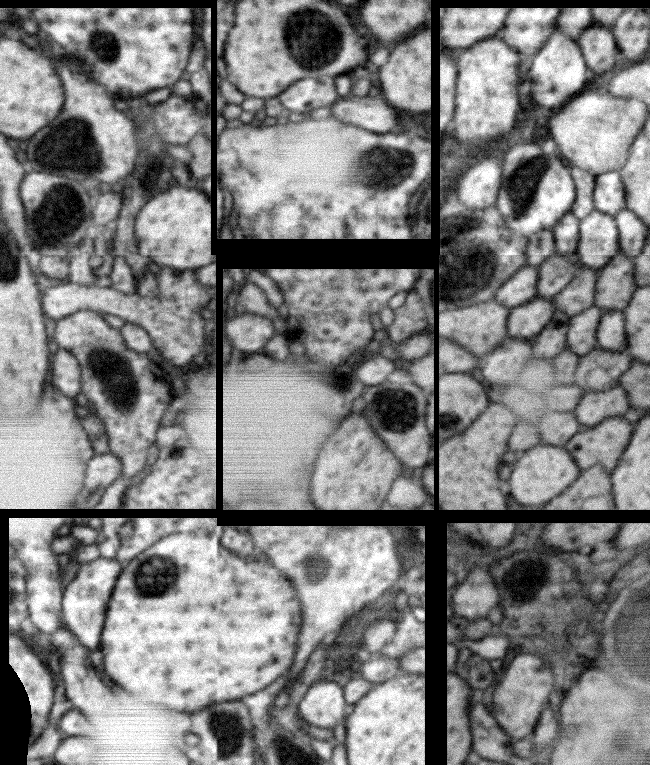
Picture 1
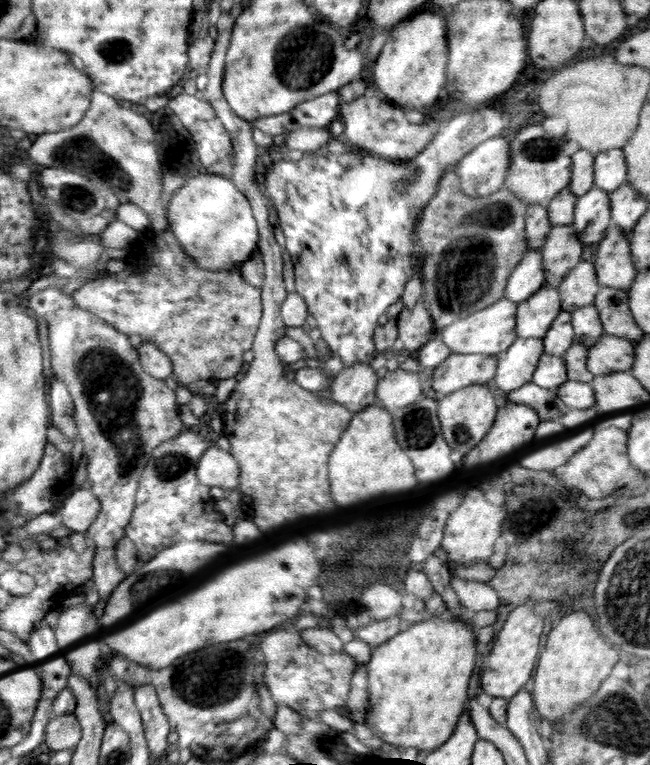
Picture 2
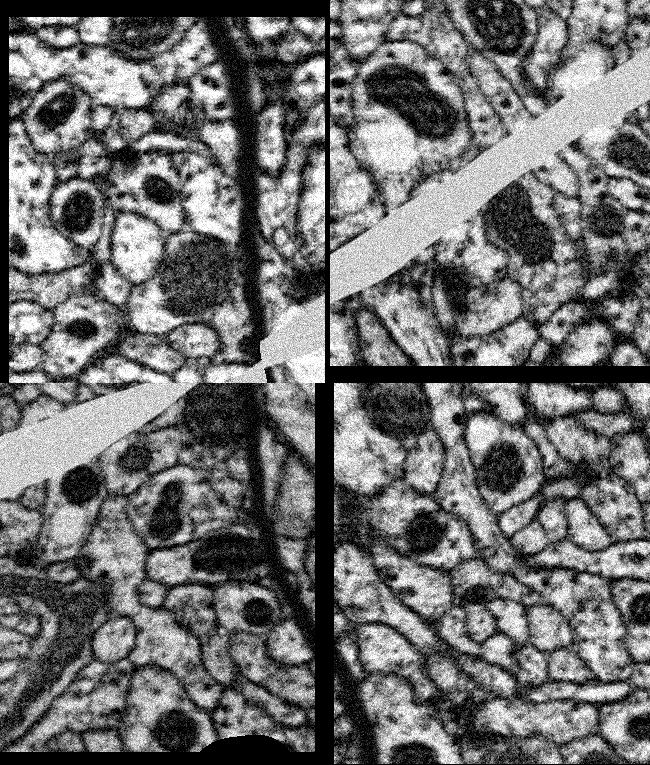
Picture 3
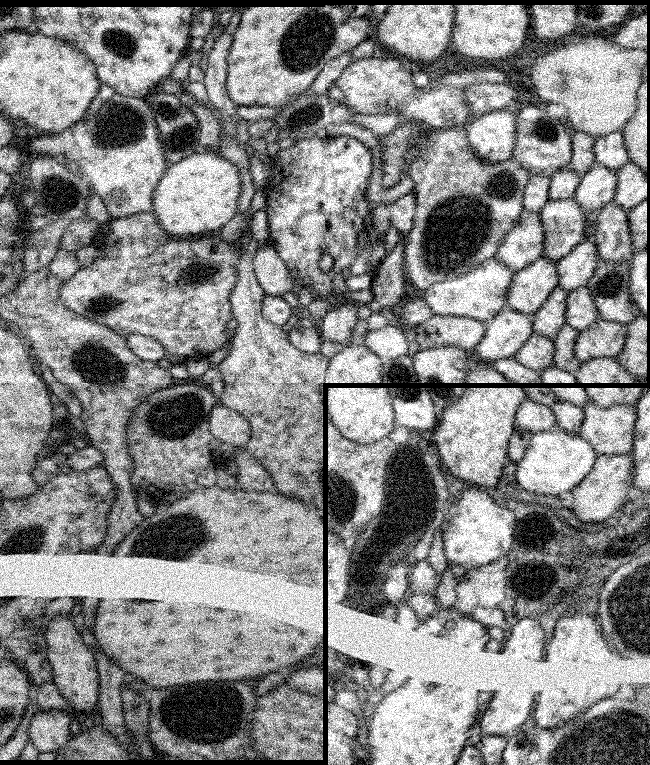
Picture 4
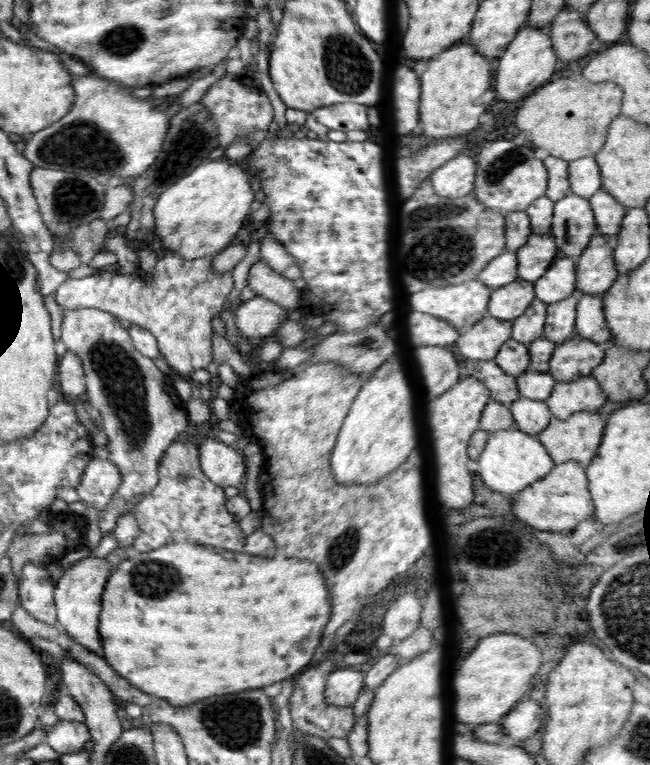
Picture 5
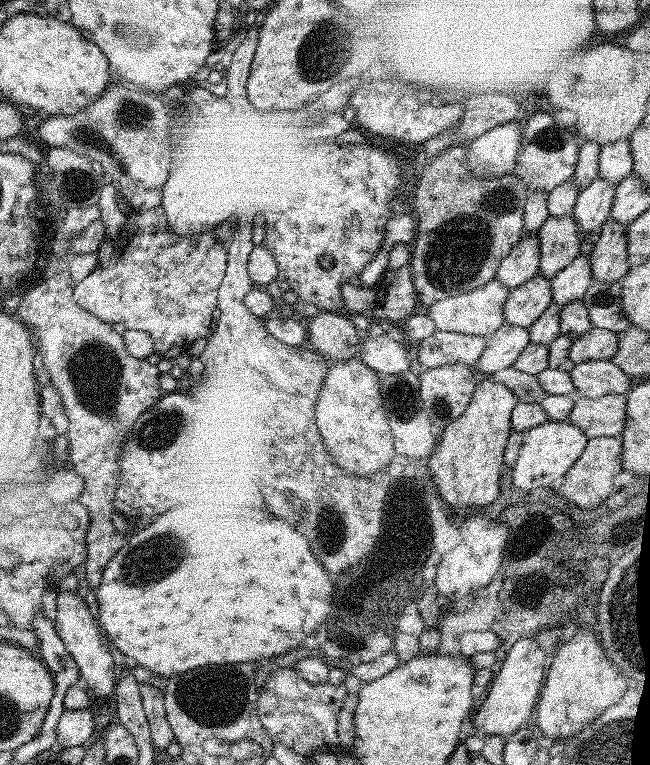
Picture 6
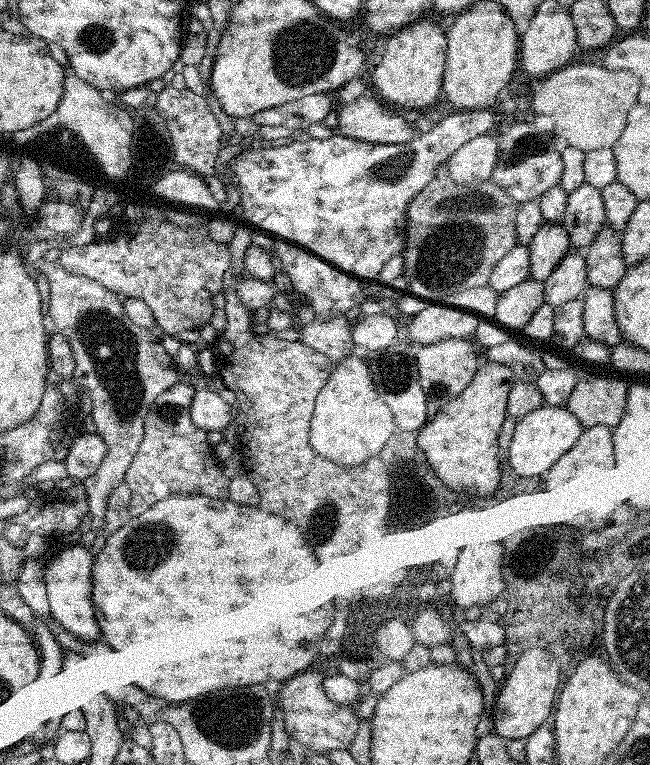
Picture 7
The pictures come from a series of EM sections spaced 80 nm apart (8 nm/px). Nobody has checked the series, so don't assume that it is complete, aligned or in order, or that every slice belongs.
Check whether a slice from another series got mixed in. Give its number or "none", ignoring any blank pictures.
3

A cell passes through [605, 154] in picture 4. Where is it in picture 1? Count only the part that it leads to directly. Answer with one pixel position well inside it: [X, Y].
[611, 193]

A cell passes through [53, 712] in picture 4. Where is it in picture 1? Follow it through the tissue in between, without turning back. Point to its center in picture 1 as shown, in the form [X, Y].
[76, 752]

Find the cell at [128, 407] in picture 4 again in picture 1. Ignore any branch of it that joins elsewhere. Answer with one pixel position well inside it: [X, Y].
[130, 394]

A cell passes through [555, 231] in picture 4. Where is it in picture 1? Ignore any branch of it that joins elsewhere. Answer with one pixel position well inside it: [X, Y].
[559, 270]

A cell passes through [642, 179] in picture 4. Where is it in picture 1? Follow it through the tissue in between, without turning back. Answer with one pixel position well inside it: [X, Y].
[633, 232]

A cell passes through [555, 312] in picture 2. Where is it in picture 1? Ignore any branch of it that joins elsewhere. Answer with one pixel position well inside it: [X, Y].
[528, 321]

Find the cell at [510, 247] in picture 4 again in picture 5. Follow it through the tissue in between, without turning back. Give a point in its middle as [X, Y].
[504, 271]

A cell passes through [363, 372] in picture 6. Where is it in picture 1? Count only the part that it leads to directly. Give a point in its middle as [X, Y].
[355, 471]

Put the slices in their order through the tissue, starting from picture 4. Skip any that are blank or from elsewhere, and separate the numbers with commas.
4, 6, 2, 7, 5, 1

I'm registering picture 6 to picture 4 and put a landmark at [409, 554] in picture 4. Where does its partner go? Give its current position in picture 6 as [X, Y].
[398, 589]

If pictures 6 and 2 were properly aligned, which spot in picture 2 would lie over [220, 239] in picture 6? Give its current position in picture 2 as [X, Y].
[251, 271]

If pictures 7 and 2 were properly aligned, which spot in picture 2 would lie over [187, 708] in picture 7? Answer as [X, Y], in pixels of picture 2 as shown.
[170, 676]

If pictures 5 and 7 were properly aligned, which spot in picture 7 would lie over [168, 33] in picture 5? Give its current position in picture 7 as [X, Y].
[129, 41]

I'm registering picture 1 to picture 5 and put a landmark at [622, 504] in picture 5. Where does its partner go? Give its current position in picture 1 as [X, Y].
[644, 504]

